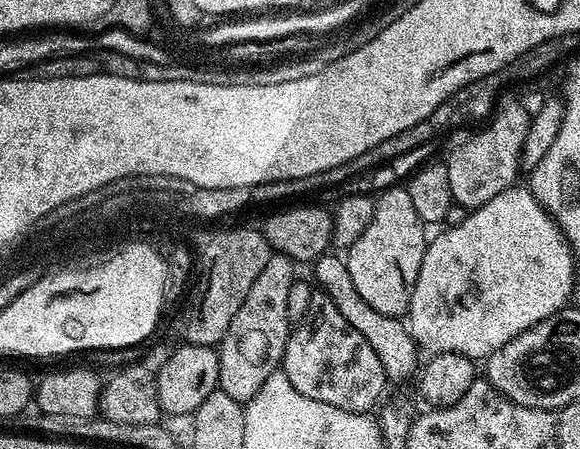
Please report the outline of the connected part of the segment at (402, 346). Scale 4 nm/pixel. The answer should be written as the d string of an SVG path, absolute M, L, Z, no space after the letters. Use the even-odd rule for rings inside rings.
M324 254L314 261L314 283L327 293L337 310L345 314L345 322L349 322L349 326L353 326L353 330L357 330L357 334L361 334L361 338L365 338L365 342L377 350L377 358L381 358L381 366L385 366L388 381L407 380L410 376L412 379L421 367L421 349L416 344L410 327L398 316L377 314L377 310L373 310L373 306L369 306L369 302L357 294L357 286L353 286L353 278L349 278L346 259L342 255L331 255Z

